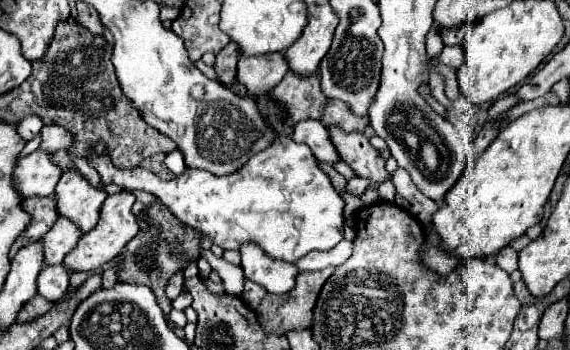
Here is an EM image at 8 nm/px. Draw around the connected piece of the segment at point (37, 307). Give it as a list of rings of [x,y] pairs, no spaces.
[[[36,295],[36,297],[32,297],[32,301],[28,301],[28,303],[22,307],[22,311],[20,311],[20,315],[18,315],[18,323],[30,323],[30,321],[38,319],[40,315],[48,313],[50,307],[52,307],[50,301],[46,301],[44,297]]]

